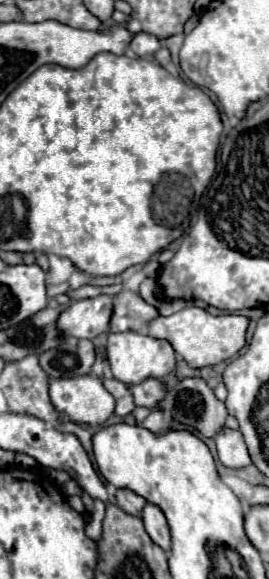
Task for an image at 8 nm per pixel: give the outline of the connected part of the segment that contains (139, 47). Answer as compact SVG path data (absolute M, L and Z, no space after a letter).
M137 32L133 34L133 42L129 44L129 48L137 54L137 56L147 56L147 54L153 54L155 50L161 48L161 40L153 34L147 34L147 32Z

